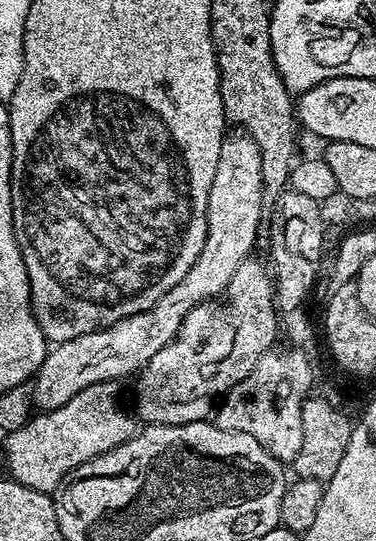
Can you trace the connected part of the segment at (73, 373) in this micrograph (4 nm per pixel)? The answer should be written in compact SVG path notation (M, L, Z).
M246 135L224 136L221 159L217 159L217 175L213 175L213 187L209 187L207 208L207 242L197 255L197 263L189 267L185 279L166 293L149 311L129 315L106 329L94 329L92 333L77 339L58 342L41 363L33 378L35 403L40 410L56 409L73 395L85 391L93 383L119 381L132 373L138 374L179 333L181 323L193 307L202 301L218 298L233 279L237 267L252 256L251 248L259 235L259 220L263 217L263 180L261 179L261 151L257 143Z

